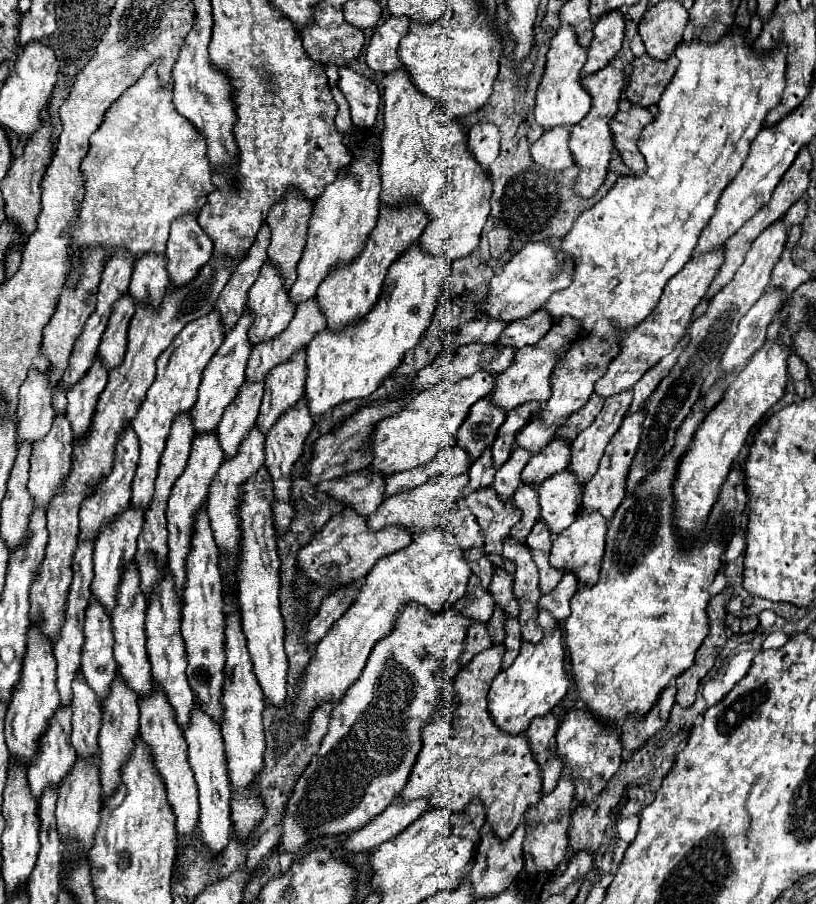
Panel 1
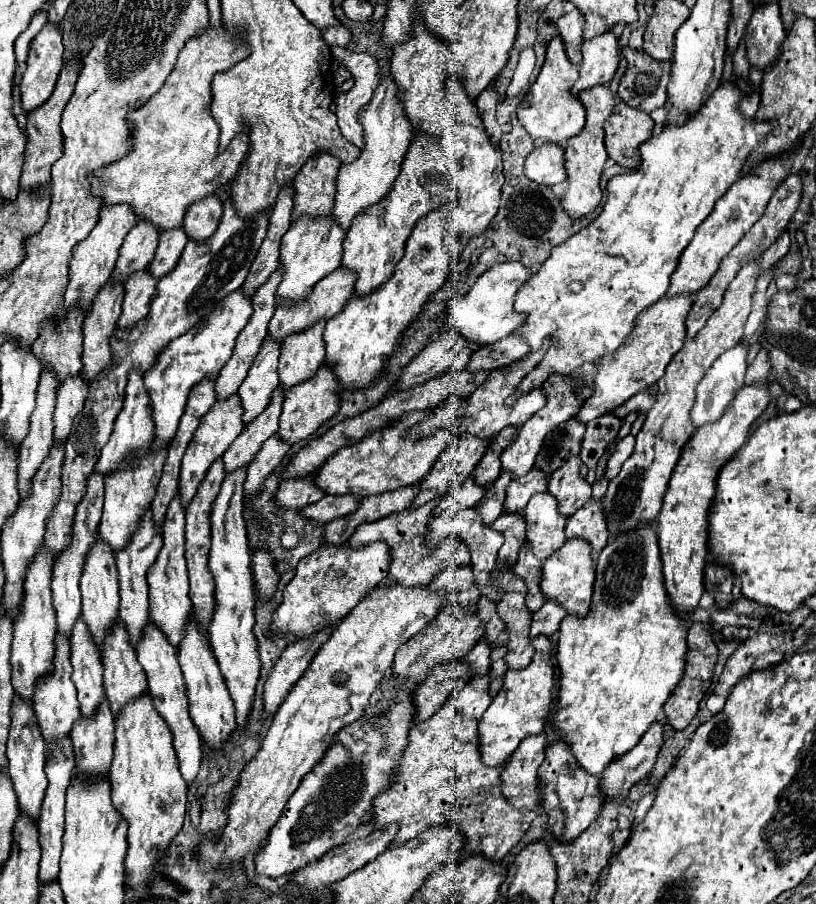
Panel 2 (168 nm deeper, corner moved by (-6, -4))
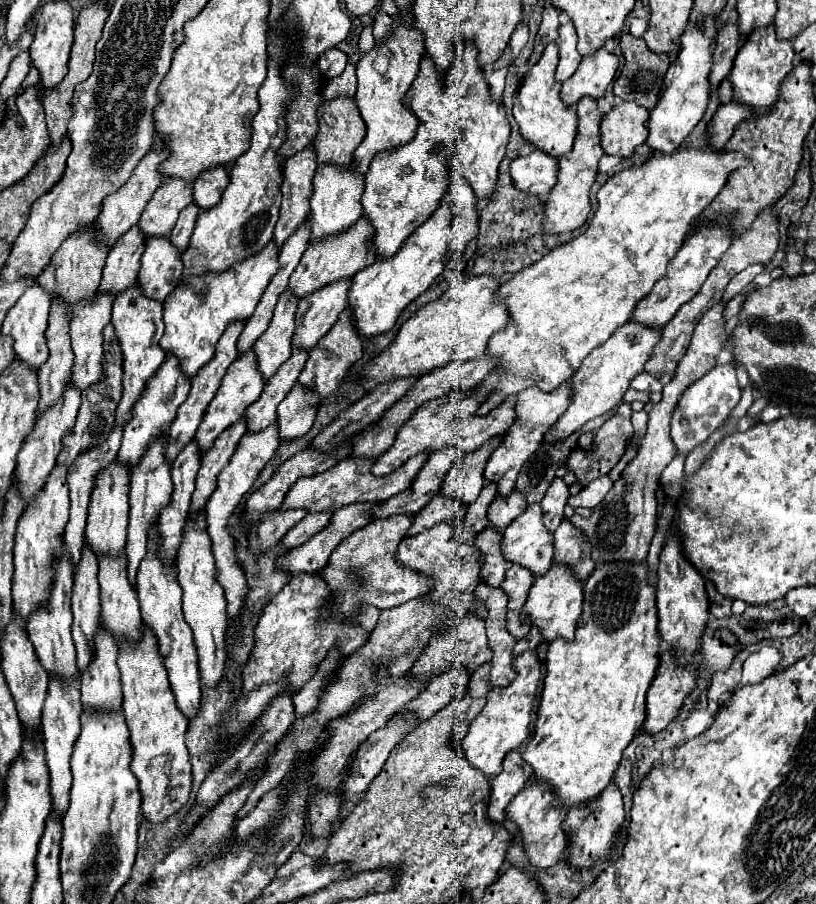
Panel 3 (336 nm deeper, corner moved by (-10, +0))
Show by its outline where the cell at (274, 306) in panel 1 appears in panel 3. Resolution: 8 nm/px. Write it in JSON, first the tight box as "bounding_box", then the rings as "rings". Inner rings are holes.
{"bounding_box":[311,164,365,240],"rings":[[[325,164],[325,168],[317,168],[315,178],[313,178],[313,186],[315,192],[311,196],[311,240],[319,240],[323,236],[331,236],[331,234],[339,234],[343,230],[347,230],[349,226],[353,226],[361,212],[361,192],[365,190],[365,176],[357,176],[357,172],[353,172],[353,164],[349,164],[349,168],[333,168],[333,164]]]}

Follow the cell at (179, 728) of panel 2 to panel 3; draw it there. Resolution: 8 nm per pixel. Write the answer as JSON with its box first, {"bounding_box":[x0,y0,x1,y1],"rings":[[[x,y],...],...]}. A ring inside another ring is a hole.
{"bounding_box":[137,524,201,720],"rings":[[[153,524],[153,532],[149,532],[149,554],[145,556],[145,560],[141,560],[137,572],[141,618],[155,632],[159,640],[159,650],[165,658],[165,668],[169,672],[169,682],[177,706],[187,716],[187,720],[193,720],[193,716],[199,710],[199,698],[201,698],[201,682],[197,676],[197,650],[193,648],[193,632],[189,632],[189,624],[185,624],[181,612],[181,584],[177,584],[177,568],[173,568],[173,572],[165,572],[165,564],[161,564],[157,556],[153,556],[153,552],[157,552],[155,534],[157,534],[157,524]]]}

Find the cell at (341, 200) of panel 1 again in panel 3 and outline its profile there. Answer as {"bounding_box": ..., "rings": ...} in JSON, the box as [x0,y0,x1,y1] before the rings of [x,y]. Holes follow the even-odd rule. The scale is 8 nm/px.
{"bounding_box":[353,12,425,174],"rings":[[[405,12],[405,16],[401,16],[401,24],[391,30],[391,34],[383,42],[377,42],[373,50],[363,54],[357,62],[355,100],[365,120],[367,134],[355,150],[353,158],[357,170],[363,174],[369,170],[369,162],[375,158],[375,154],[407,144],[409,140],[413,140],[417,130],[417,118],[401,104],[401,98],[405,96],[419,72],[419,62],[425,54],[425,44],[421,44],[421,32],[413,32],[409,24],[413,24],[413,14]]]}

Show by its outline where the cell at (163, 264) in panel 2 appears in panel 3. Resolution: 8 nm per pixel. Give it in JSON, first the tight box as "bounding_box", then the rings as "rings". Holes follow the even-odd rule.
{"bounding_box":[169,202,201,252],"rings":[[[191,202],[187,208],[181,210],[179,220],[177,220],[175,228],[171,230],[169,240],[171,240],[181,252],[187,250],[187,246],[189,246],[189,240],[191,240],[191,234],[193,234],[193,228],[195,228],[195,222],[197,222],[199,212],[201,212],[201,208],[197,208],[197,204]]]}

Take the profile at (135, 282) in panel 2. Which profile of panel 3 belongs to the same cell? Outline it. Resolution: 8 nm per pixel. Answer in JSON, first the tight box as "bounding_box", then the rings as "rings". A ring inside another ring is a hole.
{"bounding_box":[137,236,181,302],"rings":[[[159,236],[159,240],[147,240],[137,278],[145,296],[163,302],[177,288],[179,278],[181,254],[173,248],[171,240],[165,236]]]}

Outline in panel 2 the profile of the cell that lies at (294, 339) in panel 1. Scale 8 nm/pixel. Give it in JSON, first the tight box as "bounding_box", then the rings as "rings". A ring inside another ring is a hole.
{"bounding_box":[267,268,355,344],"rings":[[[337,268],[335,272],[331,272],[329,276],[325,276],[323,280],[317,282],[317,286],[313,288],[313,294],[305,300],[305,302],[299,302],[297,306],[277,306],[271,322],[269,322],[269,330],[267,330],[267,336],[271,340],[275,340],[277,344],[283,344],[283,340],[291,334],[297,334],[297,332],[303,332],[305,328],[311,328],[313,324],[317,324],[319,320],[331,320],[335,318],[337,314],[343,312],[347,300],[351,298],[353,294],[353,282],[355,282],[355,274],[353,272],[345,272],[341,268]]]}

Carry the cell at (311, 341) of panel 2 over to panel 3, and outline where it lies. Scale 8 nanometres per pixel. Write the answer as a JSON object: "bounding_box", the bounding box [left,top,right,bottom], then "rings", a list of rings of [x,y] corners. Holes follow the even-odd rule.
{"bounding_box":[293,280,353,350],"rings":[[[337,280],[337,284],[329,284],[329,288],[321,288],[321,292],[313,292],[313,296],[299,300],[293,346],[311,350],[319,338],[331,330],[341,310],[345,310],[351,282],[353,280]]]}

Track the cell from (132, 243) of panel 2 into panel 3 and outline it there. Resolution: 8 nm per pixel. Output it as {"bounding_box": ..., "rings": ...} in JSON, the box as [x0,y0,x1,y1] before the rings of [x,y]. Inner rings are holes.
{"bounding_box":[139,180,193,236],"rings":[[[163,180],[147,202],[139,228],[145,232],[145,236],[169,236],[179,212],[191,202],[193,184],[185,184],[185,180]]]}

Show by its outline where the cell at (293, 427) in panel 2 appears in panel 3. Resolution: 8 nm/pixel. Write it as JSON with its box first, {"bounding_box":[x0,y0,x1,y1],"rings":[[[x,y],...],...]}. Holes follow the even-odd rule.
{"bounding_box":[299,308,361,398],"rings":[[[345,308],[339,314],[339,320],[335,322],[335,326],[317,342],[315,348],[311,348],[309,352],[309,360],[305,362],[305,368],[299,376],[299,382],[307,388],[307,390],[315,390],[319,392],[321,398],[331,396],[333,390],[339,388],[341,380],[345,378],[347,370],[361,358],[361,336],[357,334],[357,330],[353,328],[353,322],[349,320],[349,308]]]}

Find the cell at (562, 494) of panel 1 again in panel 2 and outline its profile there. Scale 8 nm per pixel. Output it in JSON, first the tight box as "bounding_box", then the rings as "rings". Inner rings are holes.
{"bounding_box":[523,492,565,560],"rings":[[[541,492],[529,500],[523,510],[527,518],[527,542],[533,546],[539,560],[551,556],[565,544],[565,520],[557,508],[557,498],[551,492]]]}

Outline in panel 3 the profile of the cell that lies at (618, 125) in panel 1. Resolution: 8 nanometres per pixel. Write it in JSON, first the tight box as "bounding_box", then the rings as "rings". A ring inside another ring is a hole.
{"bounding_box":[601,102,649,158],"rings":[[[621,102],[603,116],[601,122],[601,148],[605,154],[619,158],[633,156],[635,148],[647,140],[645,122],[649,110],[633,102]]]}

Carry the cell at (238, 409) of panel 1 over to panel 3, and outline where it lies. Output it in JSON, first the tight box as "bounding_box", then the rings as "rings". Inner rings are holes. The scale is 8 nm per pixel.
{"bounding_box":[253,292,299,380],"rings":[[[283,292],[275,306],[275,314],[269,328],[261,334],[261,338],[253,346],[265,380],[269,380],[277,372],[277,368],[291,356],[291,350],[293,350],[291,338],[295,332],[297,302],[299,300],[293,300],[289,292]]]}

